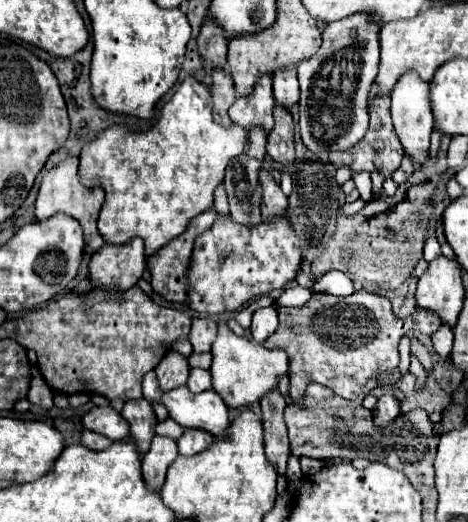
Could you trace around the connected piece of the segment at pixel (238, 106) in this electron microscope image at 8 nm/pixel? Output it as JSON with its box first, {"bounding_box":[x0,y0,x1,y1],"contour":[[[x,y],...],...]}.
{"bounding_box":[230,78,274,132],"contour":[[[258,78],[254,94],[248,94],[246,98],[236,96],[236,102],[230,106],[230,118],[232,122],[244,128],[262,126],[266,132],[270,132],[274,126],[272,108],[274,108],[272,78]]]}

